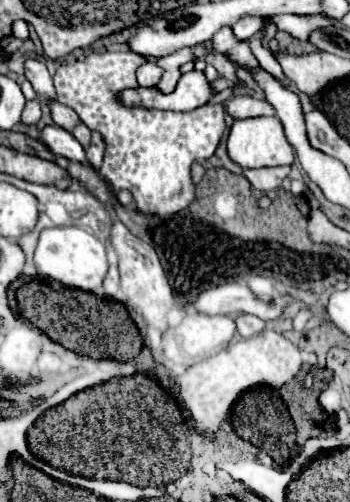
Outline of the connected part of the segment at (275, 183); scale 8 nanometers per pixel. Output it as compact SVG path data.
M270 167L270 169L244 169L244 177L258 191L278 189L284 177L288 177L290 167Z

